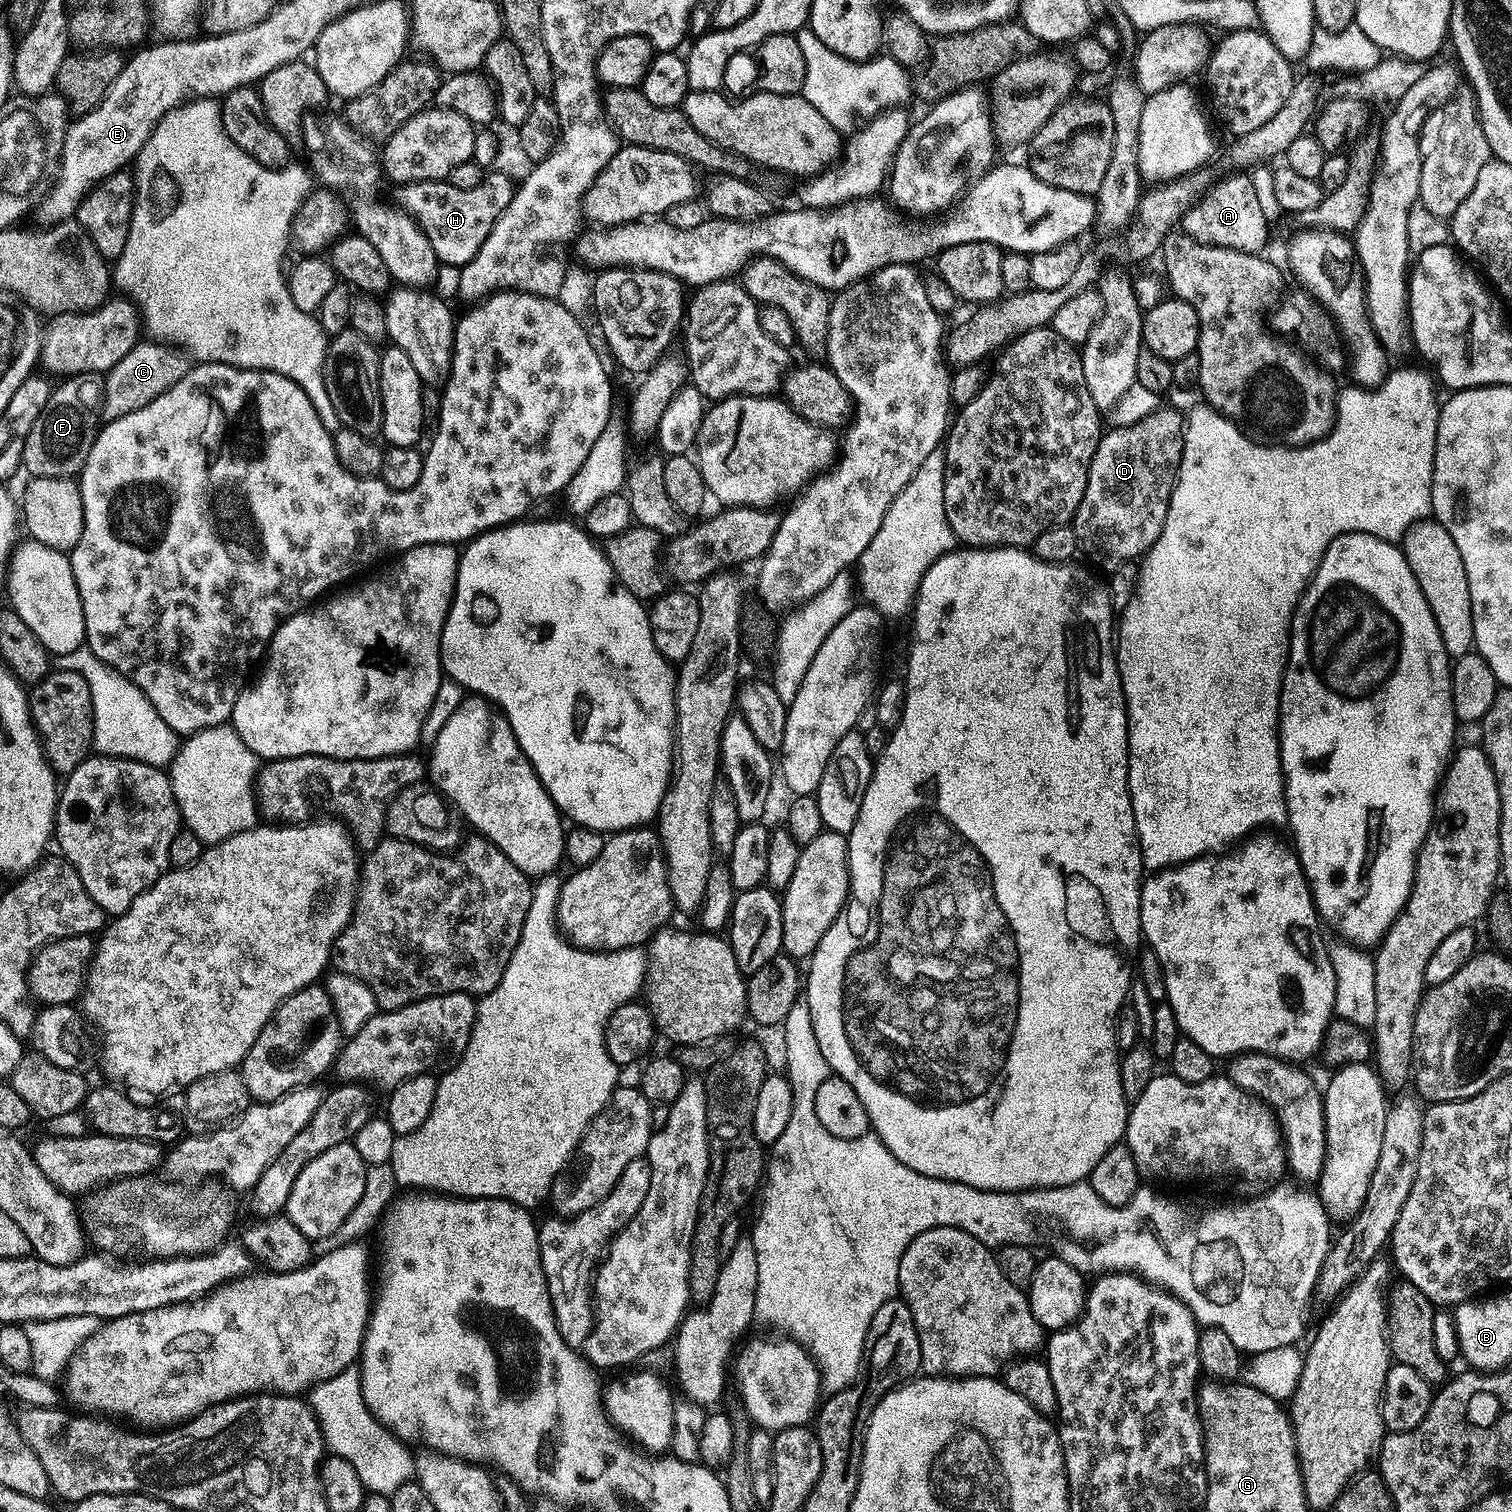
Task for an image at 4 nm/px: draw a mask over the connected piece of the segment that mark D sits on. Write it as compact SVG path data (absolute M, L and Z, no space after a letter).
M1160 408L1157 412L1148 412L1141 420L1136 420L1133 424L1124 424L1121 428L1116 428L1113 432L1105 431L1101 435L1098 446L1094 450L1094 458L1090 462L1090 470L1088 471L1088 481L1086 482L1086 490L1082 494L1082 502L1078 506L1076 515L1070 521L1070 527L1076 535L1076 546L1081 553L1085 552L1090 559L1096 564L1109 564L1115 566L1124 560L1136 560L1143 557L1149 548L1154 546L1156 539L1162 534L1162 526L1166 522L1166 514L1170 506L1170 498L1172 491L1176 485L1176 478L1180 474L1180 463L1182 462L1182 454L1184 453L1184 430L1186 427L1186 416L1182 411L1176 408Z

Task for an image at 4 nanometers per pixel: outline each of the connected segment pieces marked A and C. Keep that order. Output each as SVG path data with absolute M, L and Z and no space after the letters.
M1228 174L1224 181L1213 183L1204 196L1187 212L1182 228L1199 244L1212 244L1215 248L1233 248L1238 252L1260 254L1265 251L1270 224L1258 202L1257 181L1248 174Z
M150 340L138 342L131 348L130 353L120 359L105 375L100 408L98 404L99 419L108 423L141 409L158 394L164 393L174 382L178 382L187 369L187 359L177 349Z

